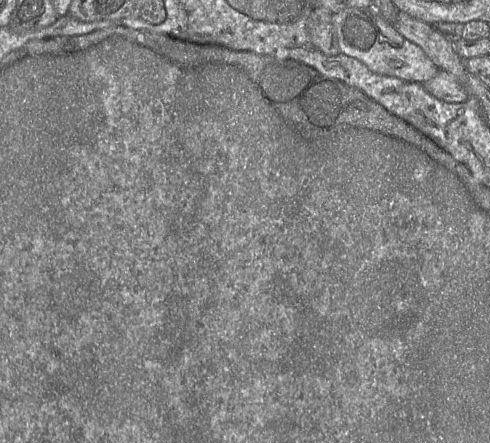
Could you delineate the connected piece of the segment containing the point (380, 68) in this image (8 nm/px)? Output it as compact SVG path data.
M350 8L333 13L332 25L341 53L358 59L374 73L424 83L440 70L421 47L405 39L374 9Z

